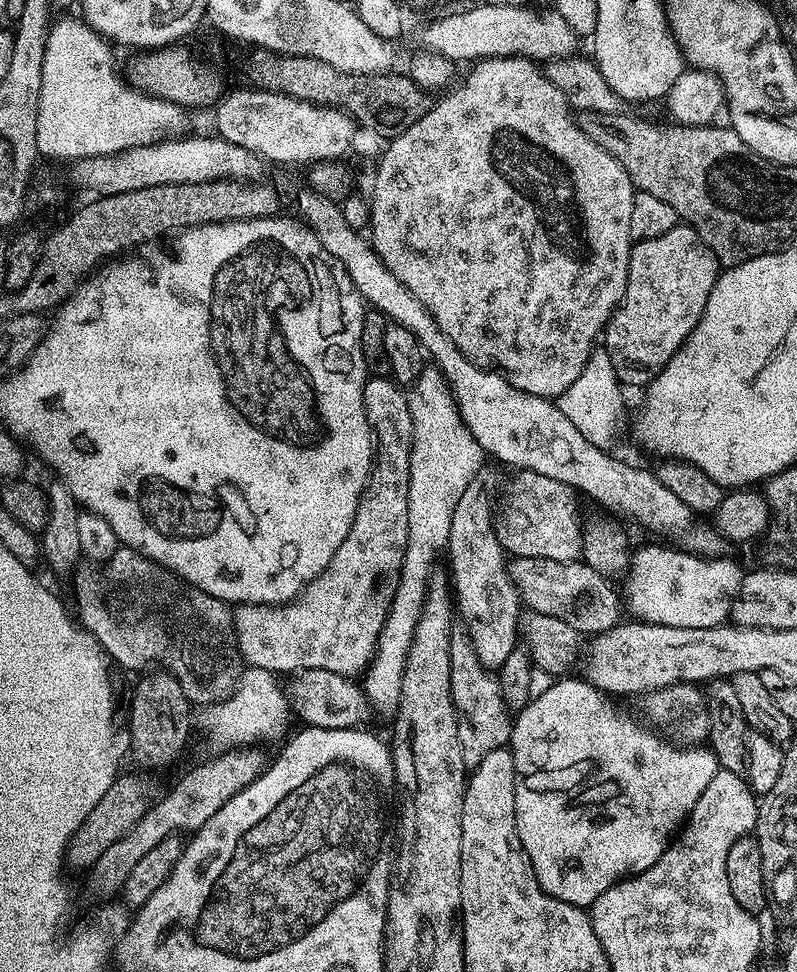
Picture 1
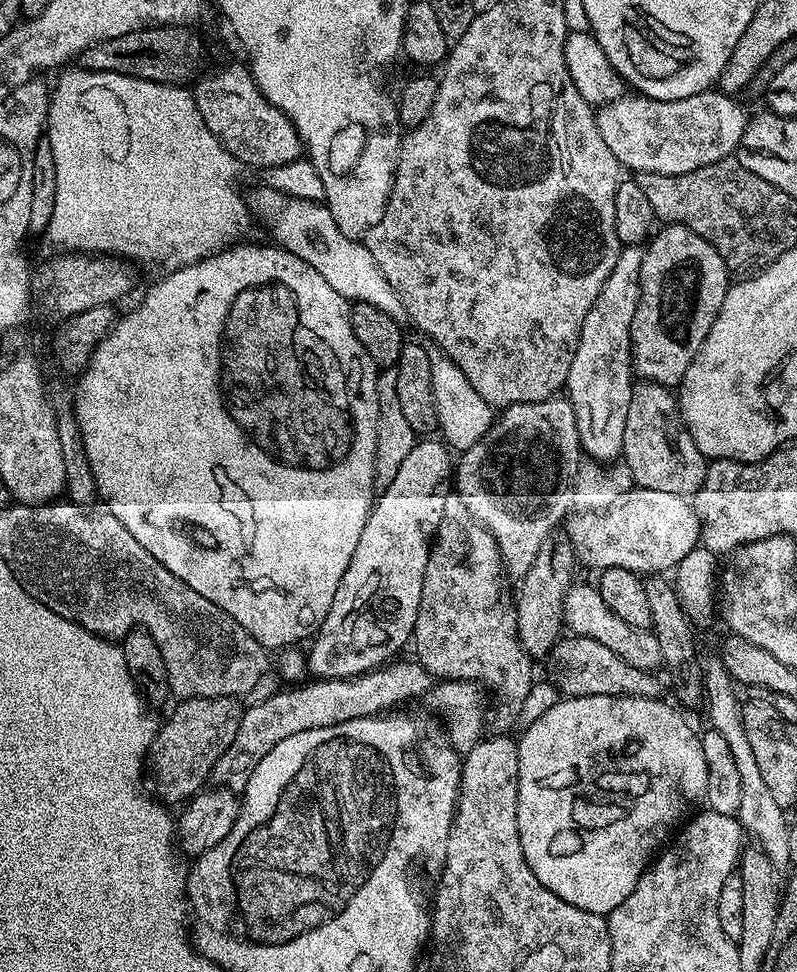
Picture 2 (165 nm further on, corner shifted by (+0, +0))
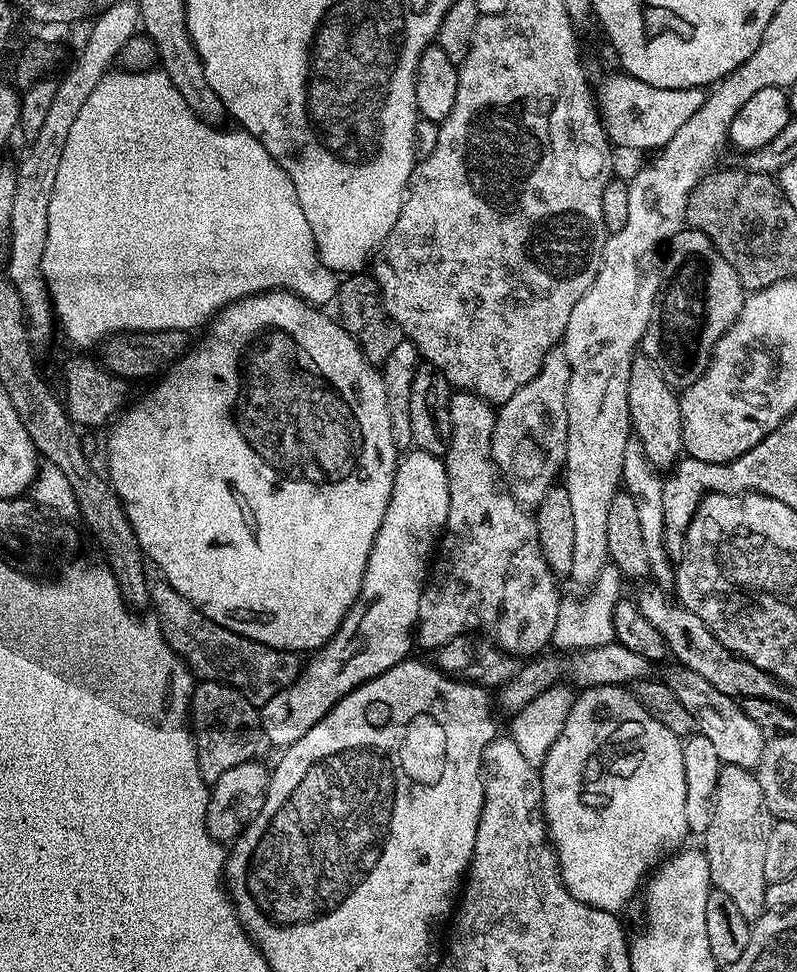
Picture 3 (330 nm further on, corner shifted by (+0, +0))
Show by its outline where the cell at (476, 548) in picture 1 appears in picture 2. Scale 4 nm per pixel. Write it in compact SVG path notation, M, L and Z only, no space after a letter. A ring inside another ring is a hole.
M557 394L539 400L538 402L530 402L529 404L510 404L503 409L504 412L493 419L492 425L488 427L488 432L478 443L469 448L463 449L459 453L458 459L454 464L454 491L462 498L462 502L466 502L466 507L470 509L470 514L474 514L474 518L480 523L483 528L490 530L492 537L498 542L498 550L500 556L504 559L504 570L509 577L523 578L526 570L530 570L530 566L534 566L534 557L538 554L538 549L541 548L542 542L546 542L546 538L551 536L553 532L561 527L562 521L568 516L567 505L570 495L573 492L576 475L579 473L579 468L582 465L582 449L580 446L580 435L578 434L578 422L574 414L574 406L572 401L565 398L563 395Z

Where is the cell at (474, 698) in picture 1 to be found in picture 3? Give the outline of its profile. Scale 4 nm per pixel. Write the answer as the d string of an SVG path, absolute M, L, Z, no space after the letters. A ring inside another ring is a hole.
M459 390L453 391L448 409L452 433L448 453L442 459L446 466L446 482L450 486L450 510L418 602L415 643L435 650L450 642L450 638L483 634L497 648L514 657L535 657L552 644L554 626L558 622L562 597L556 589L557 575L548 568L546 558L540 553L535 515L512 497L492 462L497 409L481 396Z

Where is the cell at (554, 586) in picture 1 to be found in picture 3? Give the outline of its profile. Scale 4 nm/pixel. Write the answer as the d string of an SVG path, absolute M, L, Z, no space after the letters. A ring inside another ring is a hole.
M672 666L672 669L662 676L662 680L678 698L678 702L682 702L686 710L690 710L699 735L710 738L721 765L742 766L749 770L755 770L760 765L766 734L758 726L754 726L750 718L746 718L737 697L722 694L722 690L710 686L706 678L702 678L700 674L694 674L694 670L683 666Z

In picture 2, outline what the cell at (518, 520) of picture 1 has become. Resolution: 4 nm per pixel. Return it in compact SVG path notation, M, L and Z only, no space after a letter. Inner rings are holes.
M633 487L619 503L603 514L577 515L567 524L566 532L572 537L572 549L583 563L585 560L595 570L621 568L637 574L664 574L675 569L682 558L693 555L701 543L700 516L693 501L678 494L666 494L664 490Z

